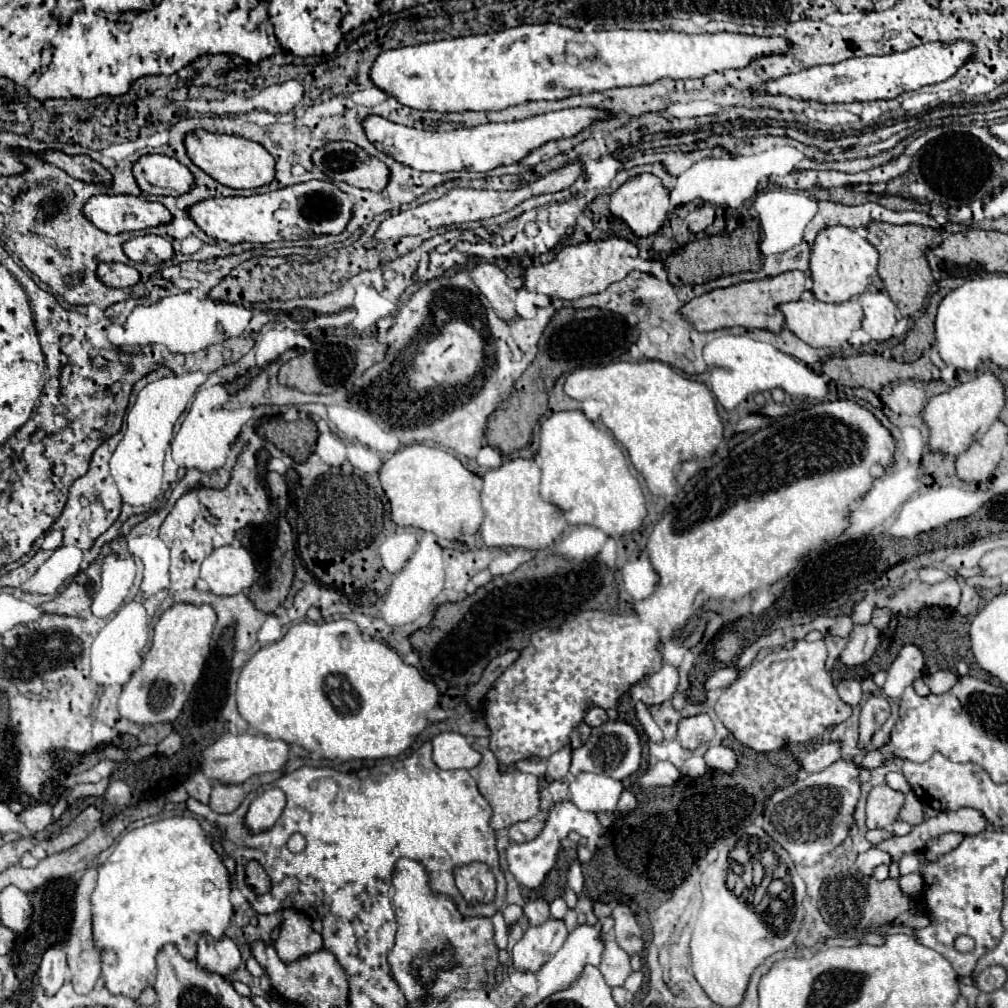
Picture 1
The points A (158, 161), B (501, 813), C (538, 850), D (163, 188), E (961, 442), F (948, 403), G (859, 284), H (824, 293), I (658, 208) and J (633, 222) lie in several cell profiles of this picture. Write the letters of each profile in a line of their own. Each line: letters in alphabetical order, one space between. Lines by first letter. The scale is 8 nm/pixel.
A D
B
C
E F
G H
I J

